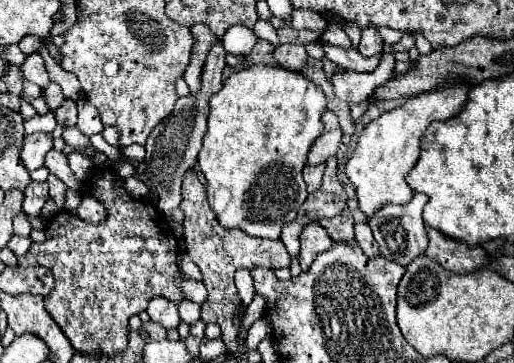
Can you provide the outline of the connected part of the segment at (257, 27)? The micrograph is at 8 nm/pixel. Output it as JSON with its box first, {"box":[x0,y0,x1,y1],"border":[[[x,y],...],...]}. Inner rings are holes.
{"box":[251,19,281,49],"border":[[[259,19],[259,23],[255,23],[251,31],[253,31],[253,33],[259,37],[259,39],[269,41],[269,43],[273,45],[273,49],[281,45],[281,43],[279,43],[279,37],[277,37],[277,31],[273,29],[273,25],[271,25],[269,21],[261,21],[261,19]]]}

